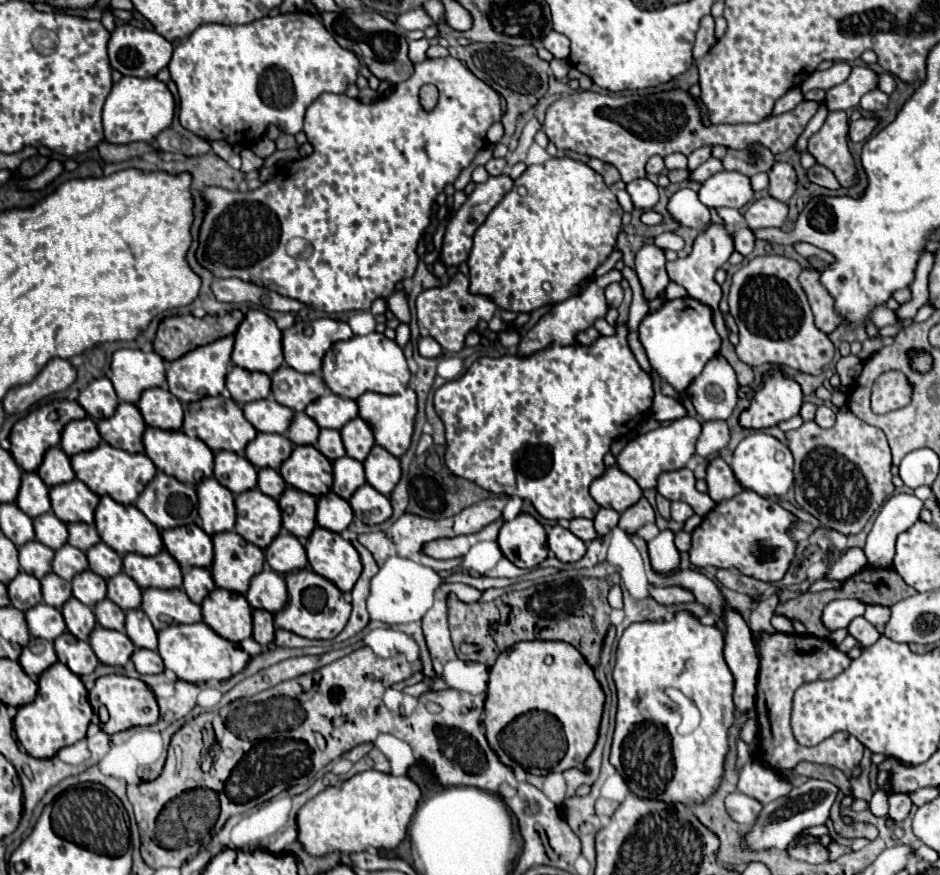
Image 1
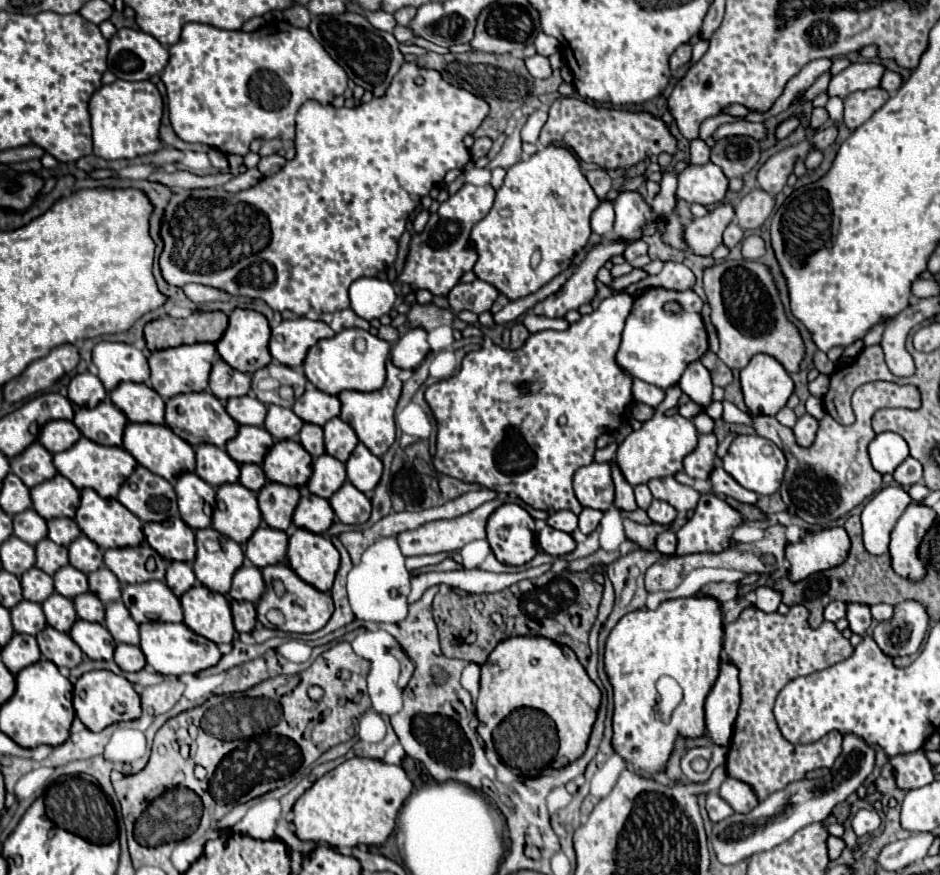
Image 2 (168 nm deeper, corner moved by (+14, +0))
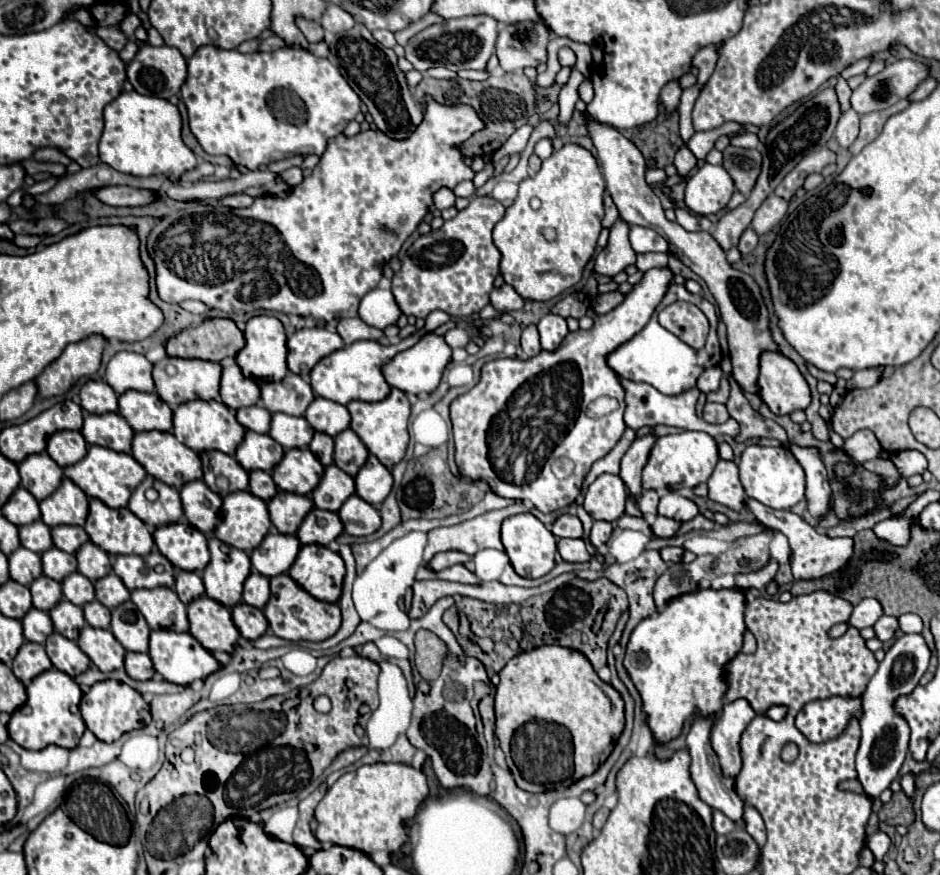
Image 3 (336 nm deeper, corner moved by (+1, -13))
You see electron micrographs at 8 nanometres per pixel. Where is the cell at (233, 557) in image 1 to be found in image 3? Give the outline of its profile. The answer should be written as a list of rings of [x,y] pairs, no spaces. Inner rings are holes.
[[[217,537],[209,539],[209,553],[211,561],[203,571],[205,593],[231,609],[241,601],[243,583],[251,569],[249,555],[241,549],[225,545]]]

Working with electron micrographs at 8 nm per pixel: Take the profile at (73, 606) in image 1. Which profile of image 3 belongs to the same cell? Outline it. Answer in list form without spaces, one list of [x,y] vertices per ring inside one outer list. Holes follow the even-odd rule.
[[[61,599],[51,611],[49,611],[55,631],[59,631],[67,639],[77,639],[81,627],[85,627],[83,609],[79,605],[73,605],[67,599]]]

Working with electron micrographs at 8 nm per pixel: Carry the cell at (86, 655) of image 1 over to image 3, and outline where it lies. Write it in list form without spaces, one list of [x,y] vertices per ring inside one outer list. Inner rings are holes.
[[[53,631],[49,637],[47,637],[47,643],[45,643],[45,651],[51,659],[51,663],[71,675],[71,677],[77,677],[79,673],[87,671],[89,669],[89,657],[79,649],[77,641],[71,641],[63,635],[59,635],[57,631]]]

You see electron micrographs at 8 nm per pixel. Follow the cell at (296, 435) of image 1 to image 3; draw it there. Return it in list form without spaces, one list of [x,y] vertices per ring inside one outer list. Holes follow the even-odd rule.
[[[273,413],[271,417],[271,429],[269,435],[281,443],[285,451],[289,449],[307,449],[313,439],[315,429],[307,423],[305,417],[293,417],[285,413]]]

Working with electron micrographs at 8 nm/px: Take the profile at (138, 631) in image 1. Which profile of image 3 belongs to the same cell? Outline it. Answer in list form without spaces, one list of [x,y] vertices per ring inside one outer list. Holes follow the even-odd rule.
[[[131,599],[111,609],[111,633],[127,651],[147,653],[149,649],[151,631],[139,609],[131,603]]]

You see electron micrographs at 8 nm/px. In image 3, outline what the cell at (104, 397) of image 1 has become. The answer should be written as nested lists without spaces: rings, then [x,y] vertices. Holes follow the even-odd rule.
[[[87,381],[81,387],[81,407],[89,413],[117,411],[117,395],[105,381]]]

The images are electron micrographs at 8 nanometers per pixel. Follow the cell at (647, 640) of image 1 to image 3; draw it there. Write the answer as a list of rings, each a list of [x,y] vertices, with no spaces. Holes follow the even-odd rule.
[[[695,589],[679,595],[667,607],[643,619],[631,633],[625,667],[643,697],[653,737],[669,741],[677,737],[683,723],[701,713],[719,713],[727,683],[723,667],[743,645],[745,593],[741,589]]]

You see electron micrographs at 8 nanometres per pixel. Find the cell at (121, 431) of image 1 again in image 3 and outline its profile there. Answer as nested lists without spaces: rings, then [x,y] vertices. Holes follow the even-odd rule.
[[[117,413],[87,415],[81,433],[87,443],[109,447],[121,453],[131,453],[131,443],[135,435],[129,423]]]

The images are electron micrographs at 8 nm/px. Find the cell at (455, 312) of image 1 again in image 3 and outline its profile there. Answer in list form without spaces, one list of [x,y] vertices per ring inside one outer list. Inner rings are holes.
[[[503,285],[499,289],[493,289],[491,293],[491,305],[503,313],[503,311],[515,311],[515,309],[521,309],[525,305],[525,299],[511,287],[511,285]]]

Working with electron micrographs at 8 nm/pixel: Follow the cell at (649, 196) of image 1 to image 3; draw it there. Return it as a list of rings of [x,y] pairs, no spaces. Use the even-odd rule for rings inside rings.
[[[633,225],[629,239],[631,239],[635,253],[649,253],[649,251],[667,253],[669,251],[669,243],[657,231],[651,231],[651,229],[645,229],[645,227]]]

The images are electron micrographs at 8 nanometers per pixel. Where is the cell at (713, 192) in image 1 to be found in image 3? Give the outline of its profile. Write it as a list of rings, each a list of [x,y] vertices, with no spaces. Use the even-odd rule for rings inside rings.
[[[705,163],[687,181],[683,201],[697,215],[711,215],[725,209],[733,191],[731,175],[721,165]]]

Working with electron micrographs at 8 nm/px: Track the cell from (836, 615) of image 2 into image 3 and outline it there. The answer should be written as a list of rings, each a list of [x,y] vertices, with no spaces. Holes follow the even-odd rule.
[[[863,599],[851,613],[851,625],[857,629],[873,627],[881,615],[883,615],[883,607],[877,599]]]

